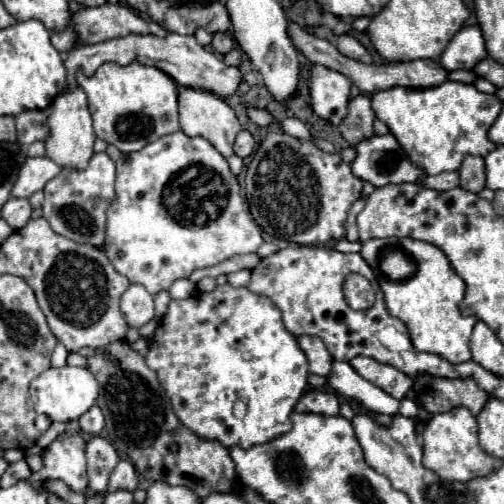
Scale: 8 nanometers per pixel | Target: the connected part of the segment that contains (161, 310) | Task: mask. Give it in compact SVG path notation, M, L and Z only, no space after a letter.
M159 292L155 296L155 320L161 320L163 314L167 312L167 304L169 304L169 292Z

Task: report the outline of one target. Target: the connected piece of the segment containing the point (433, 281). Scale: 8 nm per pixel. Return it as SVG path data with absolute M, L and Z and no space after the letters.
M385 238L385 240L367 240L361 244L361 256L365 258L379 258L379 252L383 248L399 248L403 250L413 262L415 262L415 274L411 278L393 282L385 276L379 278L379 286L385 294L385 308L391 316L399 318L409 334L411 342L421 352L437 354L451 364L461 364L471 358L469 350L469 338L471 330L477 322L475 316L461 316L459 302L465 294L465 282L451 270L447 256L433 244L413 240L413 238Z

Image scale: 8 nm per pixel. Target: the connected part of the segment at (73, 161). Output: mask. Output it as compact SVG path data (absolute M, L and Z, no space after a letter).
M75 88L73 92L63 92L53 100L51 116L49 116L49 130L51 130L51 136L49 136L49 140L45 140L47 156L53 162L57 162L59 166L85 168L85 164L93 156L95 132L93 132L93 124L91 124L87 96L81 88Z

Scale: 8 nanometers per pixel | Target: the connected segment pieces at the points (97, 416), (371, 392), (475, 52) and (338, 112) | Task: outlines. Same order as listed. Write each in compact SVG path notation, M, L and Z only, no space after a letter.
M99 406L89 408L89 410L79 418L79 426L81 426L83 432L97 436L97 434L103 430L103 426L105 426L105 418L103 418Z
M333 362L329 386L335 392L361 402L373 414L397 414L399 410L399 400L395 400L391 394L383 392L369 380L361 378L357 372L349 370L347 362Z
M465 26L453 36L449 48L441 54L439 62L447 70L473 70L475 64L481 62L485 56L487 50L481 36L481 28Z
M313 64L311 68L311 108L317 116L339 124L345 118L349 104L351 82L341 72Z

